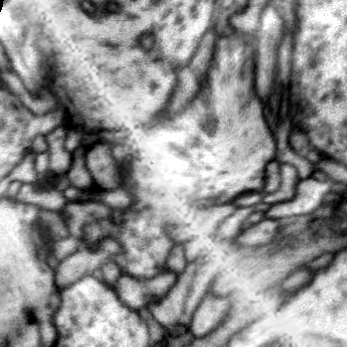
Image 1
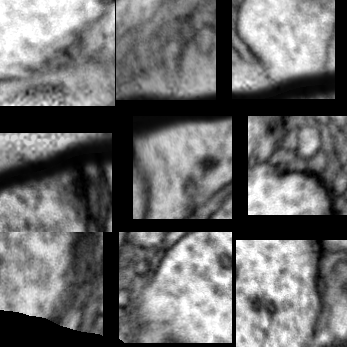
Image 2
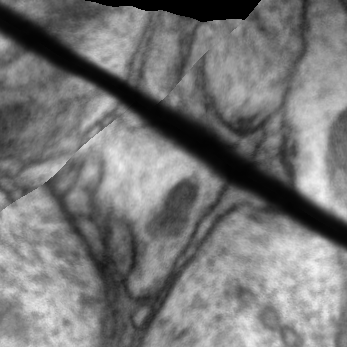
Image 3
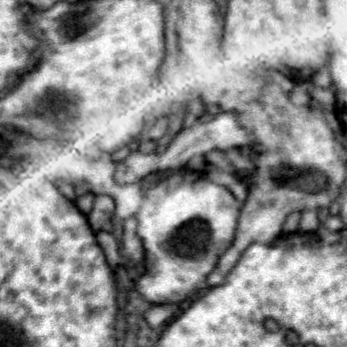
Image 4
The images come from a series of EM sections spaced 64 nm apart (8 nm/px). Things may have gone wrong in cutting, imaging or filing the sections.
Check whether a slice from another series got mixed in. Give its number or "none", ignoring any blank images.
none

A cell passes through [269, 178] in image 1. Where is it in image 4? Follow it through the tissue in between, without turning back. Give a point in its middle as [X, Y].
[104, 208]

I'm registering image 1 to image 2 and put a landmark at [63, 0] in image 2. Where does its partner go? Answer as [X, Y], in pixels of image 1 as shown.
[328, 322]

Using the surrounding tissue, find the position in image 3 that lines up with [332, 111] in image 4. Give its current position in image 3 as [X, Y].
[279, 154]

